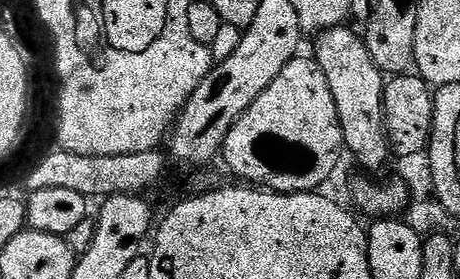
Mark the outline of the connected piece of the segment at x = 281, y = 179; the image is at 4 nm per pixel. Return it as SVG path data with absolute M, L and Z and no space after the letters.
M296 55L291 62L281 71L273 83L269 83L269 87L265 87L265 91L261 91L261 95L257 95L257 99L252 105L246 109L243 114L236 119L233 127L229 131L226 139L223 141L221 150L221 161L224 161L233 172L239 177L244 177L244 182L250 183L255 187L262 187L264 190L273 193L314 193L331 177L331 172L339 165L339 152L344 152L343 136L341 135L341 125L337 109L333 103L333 95L329 91L329 83L325 83L325 75L321 71L321 67L310 56Z

